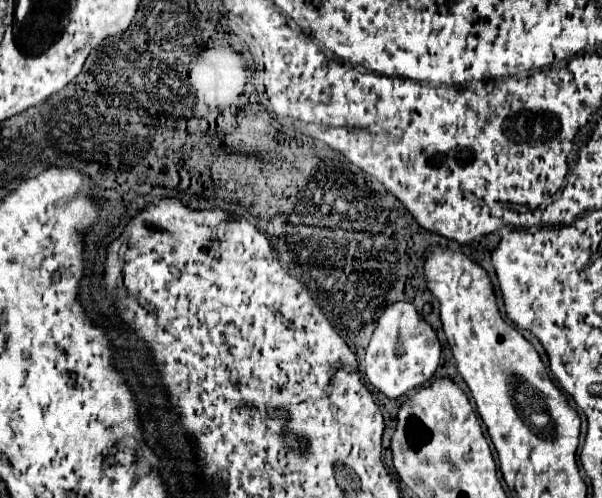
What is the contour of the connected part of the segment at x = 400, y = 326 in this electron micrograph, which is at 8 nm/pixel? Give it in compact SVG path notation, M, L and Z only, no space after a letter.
M406 301L392 303L386 307L386 311L378 319L378 325L376 325L374 335L370 339L370 345L366 349L365 369L361 373L361 379L363 381L364 375L366 382L368 381L369 384L376 387L378 391L382 391L386 397L398 399L398 397L406 395L408 391L424 385L436 373L438 363L440 363L440 351L442 349L440 349L440 343L438 343L434 329L420 317L418 311L414 309L414 305L406 303Z

